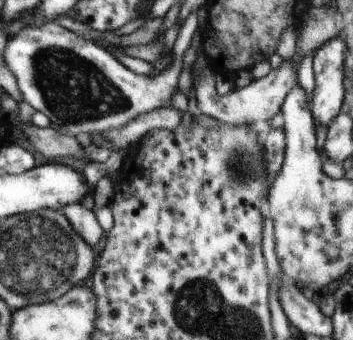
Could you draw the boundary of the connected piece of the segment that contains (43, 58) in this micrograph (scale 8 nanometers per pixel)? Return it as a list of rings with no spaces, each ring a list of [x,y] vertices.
[[[55,23],[21,29],[13,36],[4,39],[6,45],[3,58],[15,77],[20,97],[34,111],[37,110],[47,116],[53,127],[64,128],[74,137],[81,133],[91,135],[93,132],[105,133],[123,128],[136,116],[150,113],[155,109],[170,107],[169,100],[178,91],[181,60],[177,58],[172,58],[167,66],[160,70],[160,73],[148,77],[133,73],[117,61],[109,51],[104,51],[103,47]]]

